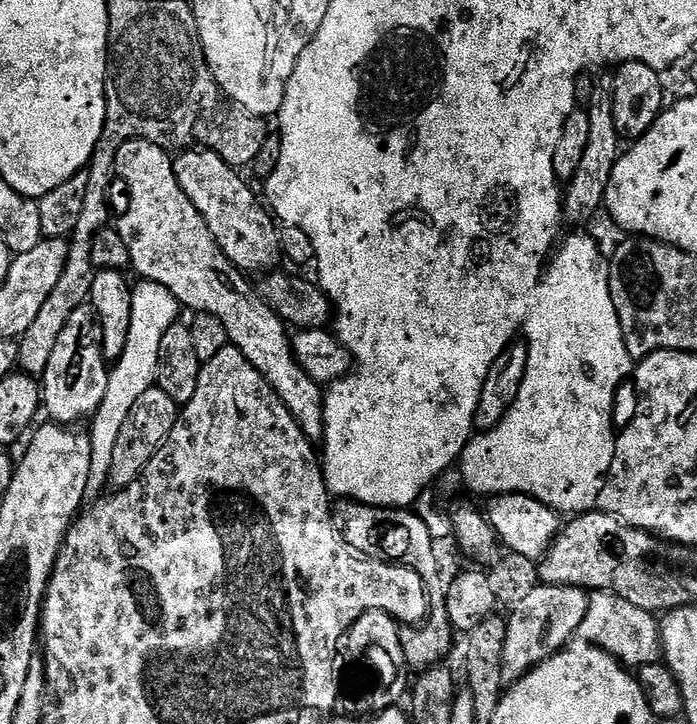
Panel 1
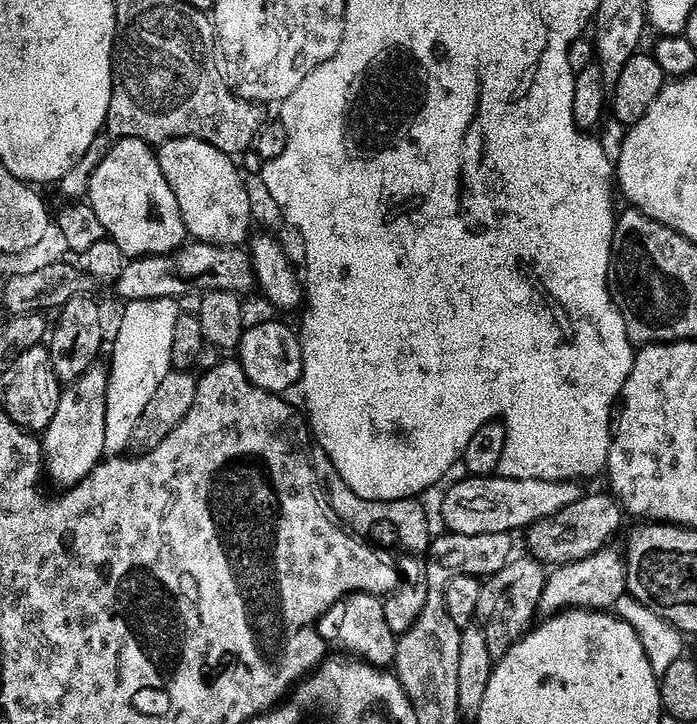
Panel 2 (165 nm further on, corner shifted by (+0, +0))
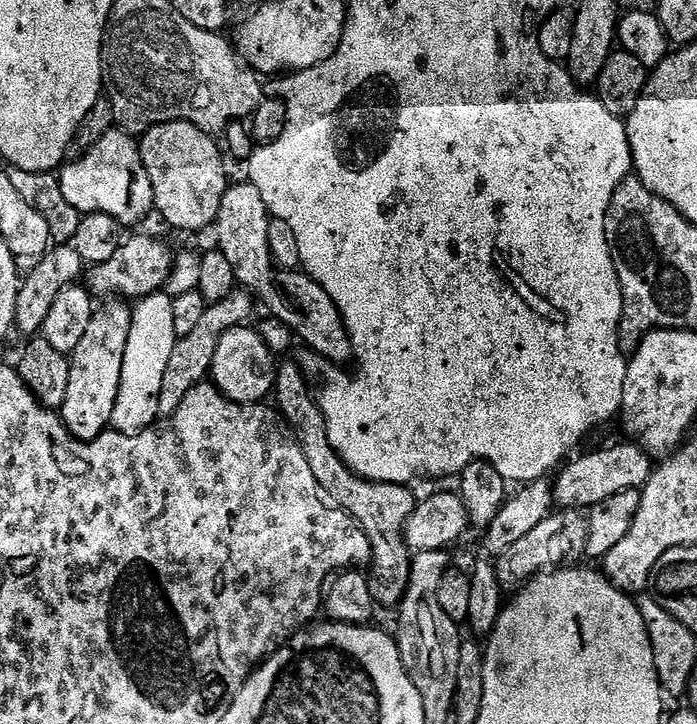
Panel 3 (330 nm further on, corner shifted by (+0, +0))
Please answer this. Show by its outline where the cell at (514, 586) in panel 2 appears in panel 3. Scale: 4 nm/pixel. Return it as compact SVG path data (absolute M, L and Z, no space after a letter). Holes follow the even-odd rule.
M556 510L548 515L542 522L538 522L538 526L534 526L534 530L530 530L530 534L526 534L519 542L514 542L514 546L510 546L510 550L506 550L502 555L495 557L496 577L498 578L498 586L501 592L505 594L515 594L524 585L531 580L535 580L537 576L549 571L556 570L561 566L572 566L577 563L579 556L583 557L588 551L588 516L580 510Z

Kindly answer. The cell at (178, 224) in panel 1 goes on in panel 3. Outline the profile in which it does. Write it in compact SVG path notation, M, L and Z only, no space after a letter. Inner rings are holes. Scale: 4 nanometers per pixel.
M113 130L107 132L82 158L65 163L59 169L58 177L61 184L62 195L66 202L81 214L90 212L101 212L110 218L114 218L121 226L128 224L140 224L144 220L144 215L153 211L152 187L150 186L150 174L146 174L146 166L140 157L140 145L127 132Z

